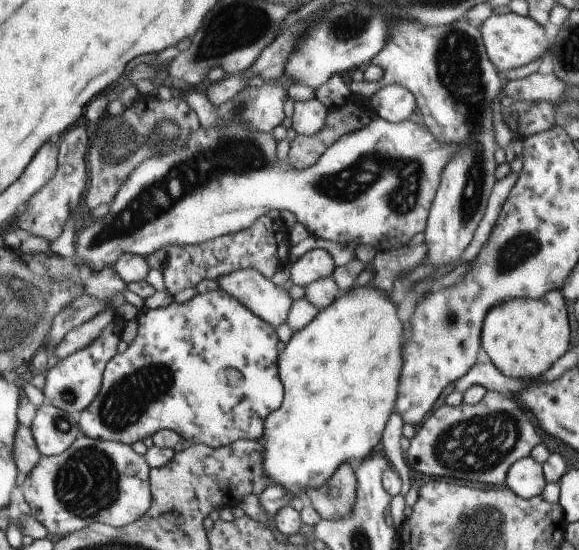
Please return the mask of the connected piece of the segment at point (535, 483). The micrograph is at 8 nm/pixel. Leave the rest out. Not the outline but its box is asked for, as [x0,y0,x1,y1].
[504,456,546,499]

